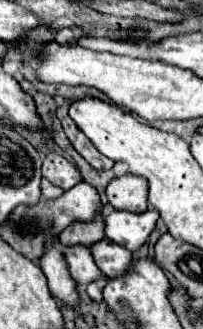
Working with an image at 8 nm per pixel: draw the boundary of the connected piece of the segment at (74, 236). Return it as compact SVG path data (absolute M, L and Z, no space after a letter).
M96 216L92 222L74 222L68 228L64 228L60 232L60 244L62 246L72 246L72 244L82 244L82 246L90 246L96 240L104 238L104 220L102 216Z

